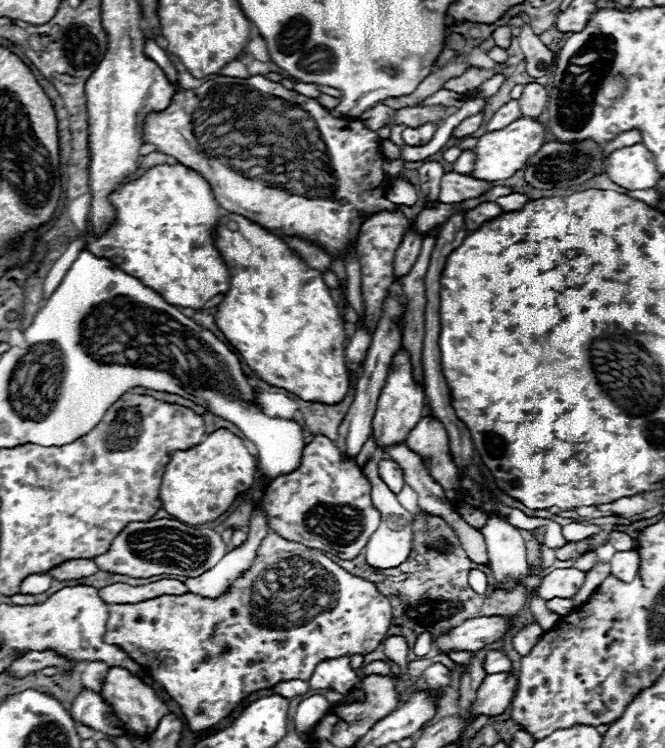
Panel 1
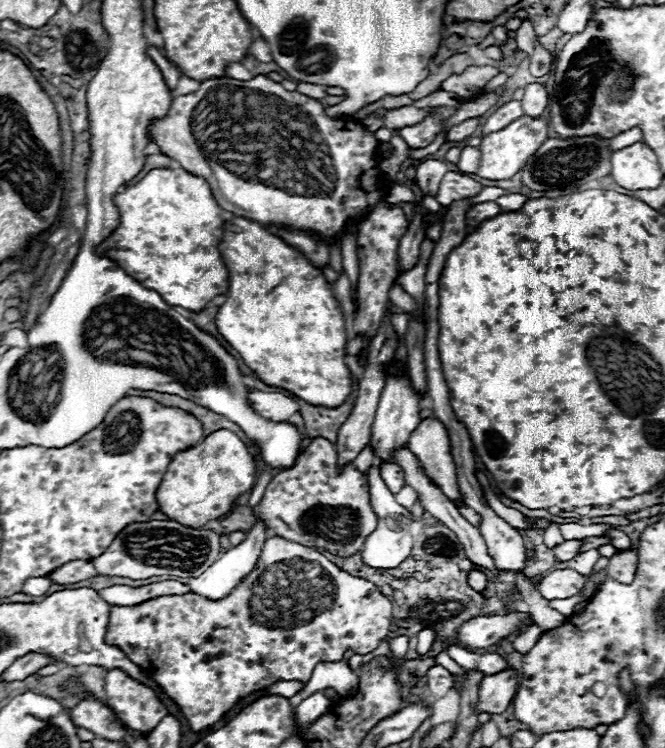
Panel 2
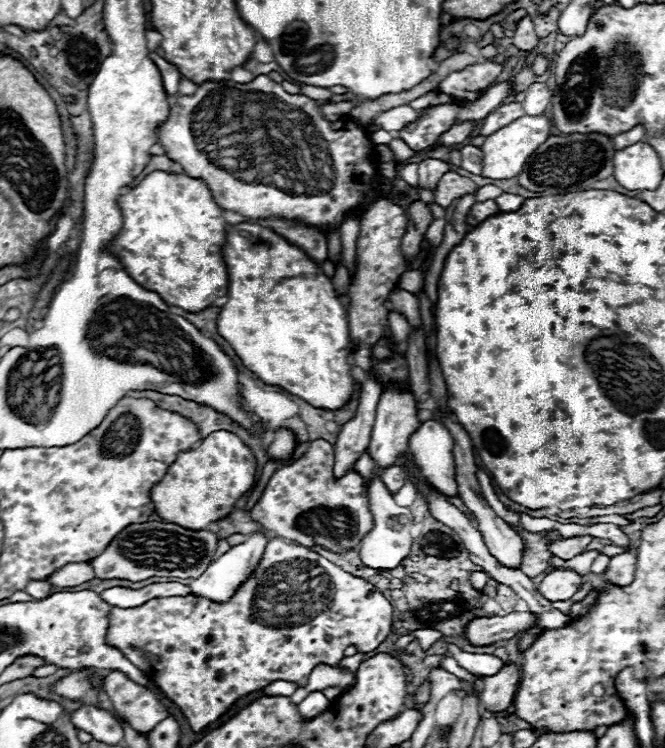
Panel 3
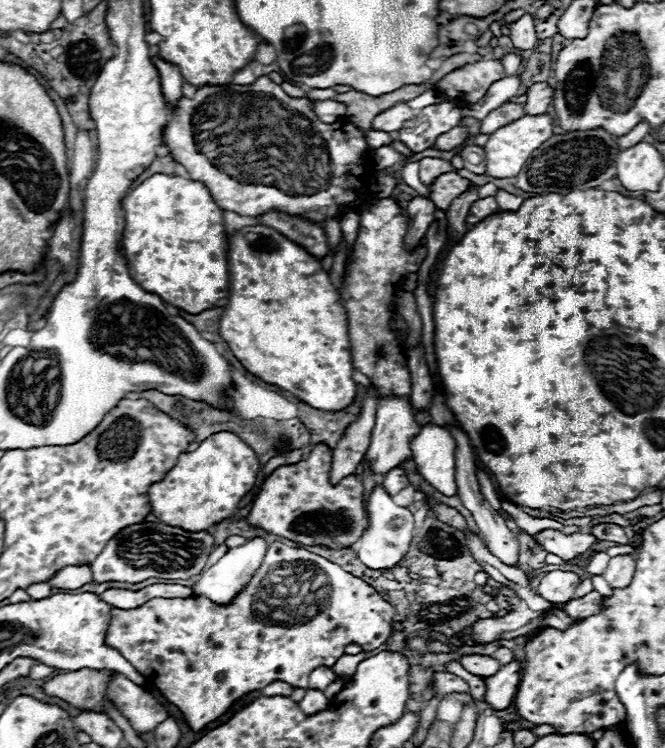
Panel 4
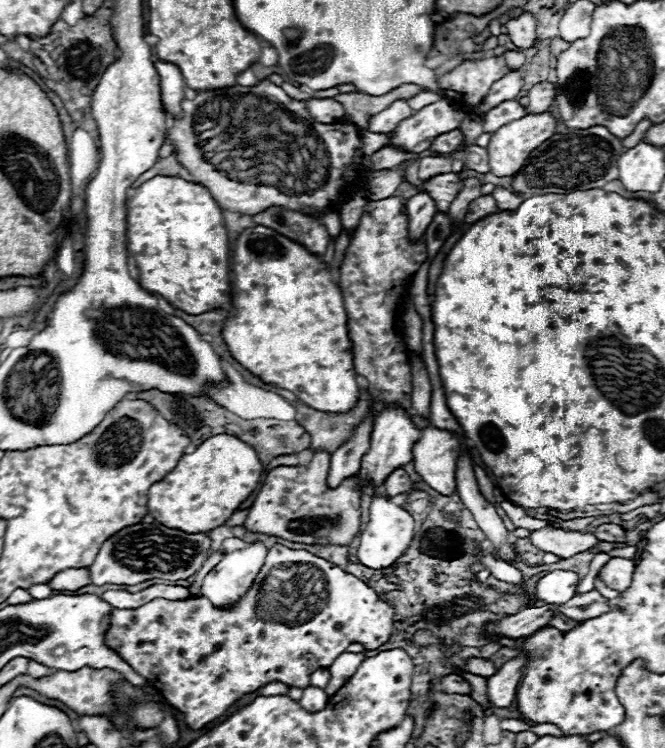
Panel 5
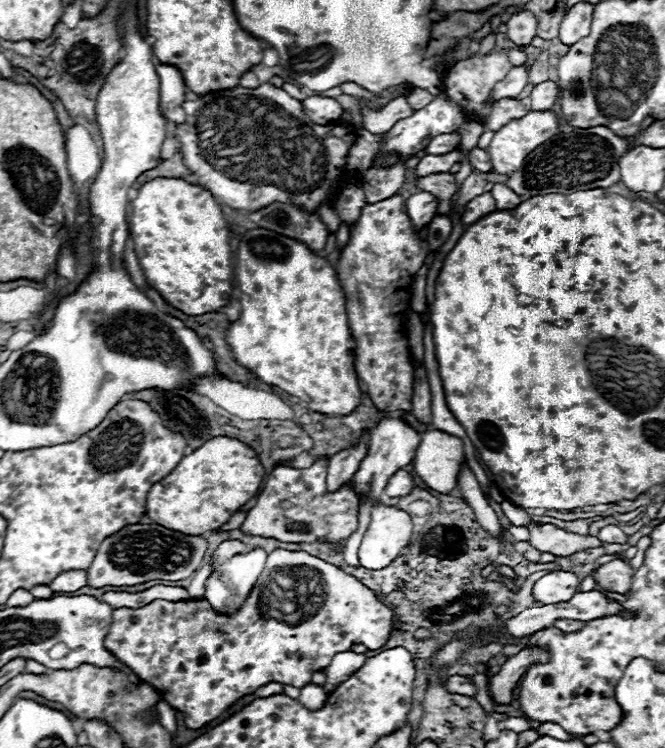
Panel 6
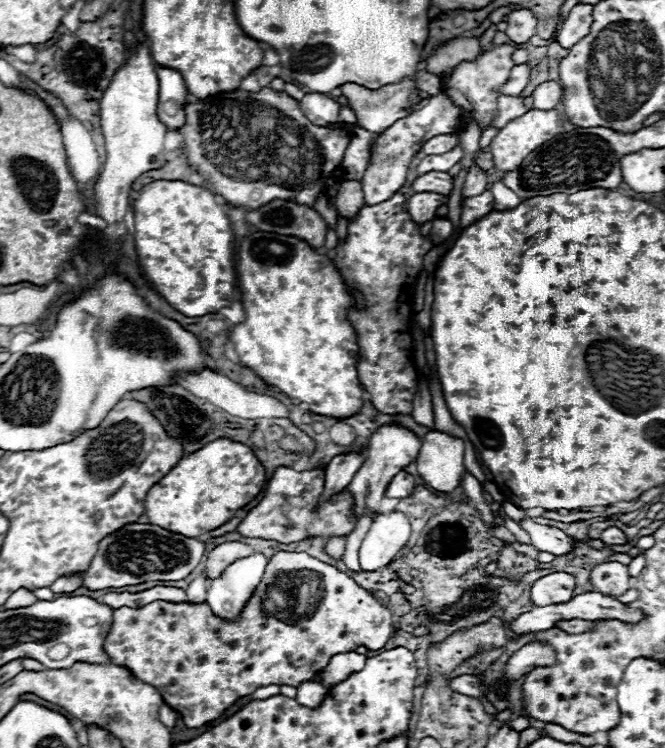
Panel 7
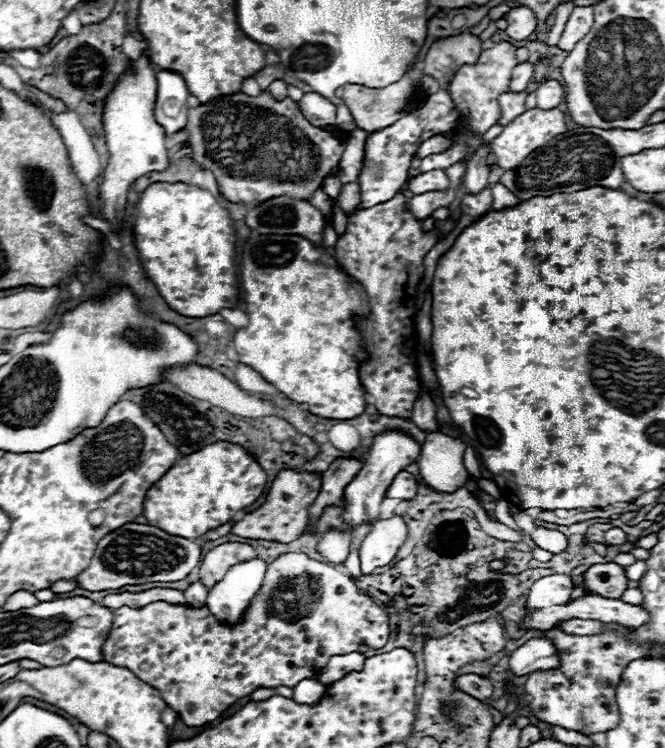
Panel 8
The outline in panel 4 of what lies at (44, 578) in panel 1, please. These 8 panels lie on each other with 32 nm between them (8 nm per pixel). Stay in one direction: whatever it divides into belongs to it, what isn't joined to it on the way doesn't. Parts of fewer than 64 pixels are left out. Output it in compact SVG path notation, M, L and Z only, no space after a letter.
M36 582L36 584L30 584L26 588L26 592L34 598L34 600L42 600L42 598L48 598L52 592L50 592L50 584L48 582Z

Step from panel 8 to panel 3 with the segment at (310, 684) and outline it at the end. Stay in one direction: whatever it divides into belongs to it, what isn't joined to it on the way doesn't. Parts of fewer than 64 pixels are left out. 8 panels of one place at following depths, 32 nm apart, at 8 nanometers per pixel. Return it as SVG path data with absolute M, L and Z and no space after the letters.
M312 692L298 704L298 710L300 710L300 716L304 720L308 720L308 718L316 718L316 714L322 714L324 710L328 710L328 706L330 706L330 700L322 692Z

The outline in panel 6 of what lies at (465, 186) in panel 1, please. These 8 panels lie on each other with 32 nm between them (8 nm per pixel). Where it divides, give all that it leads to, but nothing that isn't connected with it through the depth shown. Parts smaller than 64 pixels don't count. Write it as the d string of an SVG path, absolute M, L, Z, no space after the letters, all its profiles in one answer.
M450 172L430 174L426 178L418 178L416 186L418 186L418 190L430 192L432 196L436 196L436 200L438 200L437 214L448 215L450 212L450 200L458 190L454 174L450 174Z

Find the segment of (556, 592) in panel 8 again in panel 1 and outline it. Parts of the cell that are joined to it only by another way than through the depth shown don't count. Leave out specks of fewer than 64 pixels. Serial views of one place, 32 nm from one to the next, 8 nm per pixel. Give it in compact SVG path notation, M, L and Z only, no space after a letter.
M558 568L546 574L538 586L538 594L544 600L572 598L584 584L584 572L578 568Z

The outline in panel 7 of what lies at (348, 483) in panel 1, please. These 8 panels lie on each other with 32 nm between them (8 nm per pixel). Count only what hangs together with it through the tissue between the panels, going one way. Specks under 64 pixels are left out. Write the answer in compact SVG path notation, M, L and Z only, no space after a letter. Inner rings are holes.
M280 466L268 480L262 500L244 516L236 528L242 536L278 540L284 544L300 542L304 538L328 538L328 536L348 536L356 528L354 518L354 498L344 488L340 494L328 498L320 504L324 492L324 468L312 468L296 472L292 468ZM320 504L320 506L318 506Z

